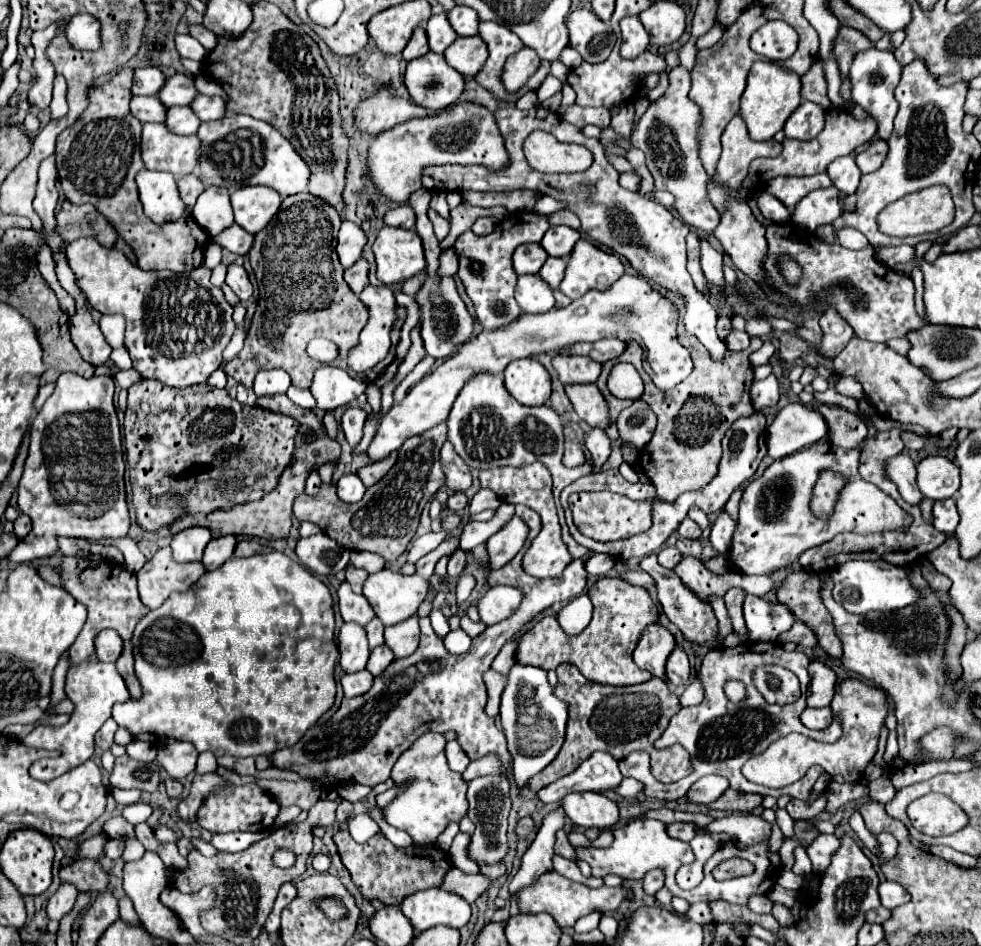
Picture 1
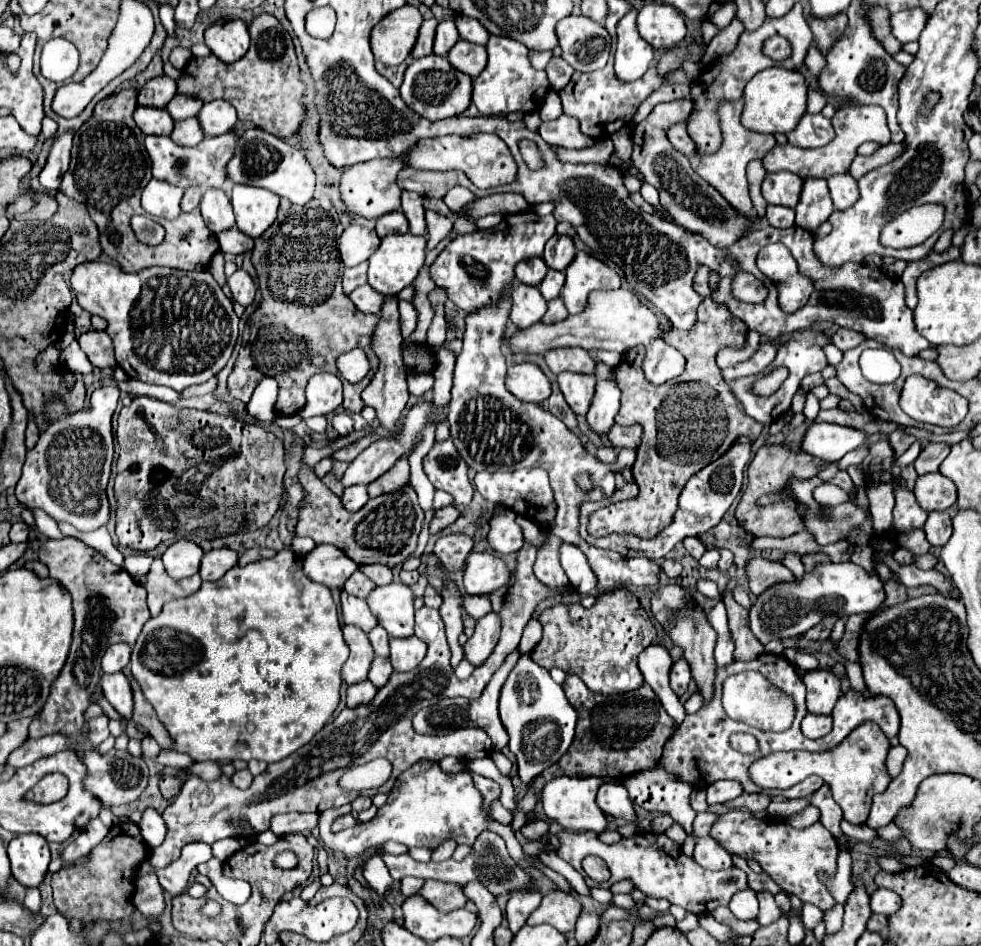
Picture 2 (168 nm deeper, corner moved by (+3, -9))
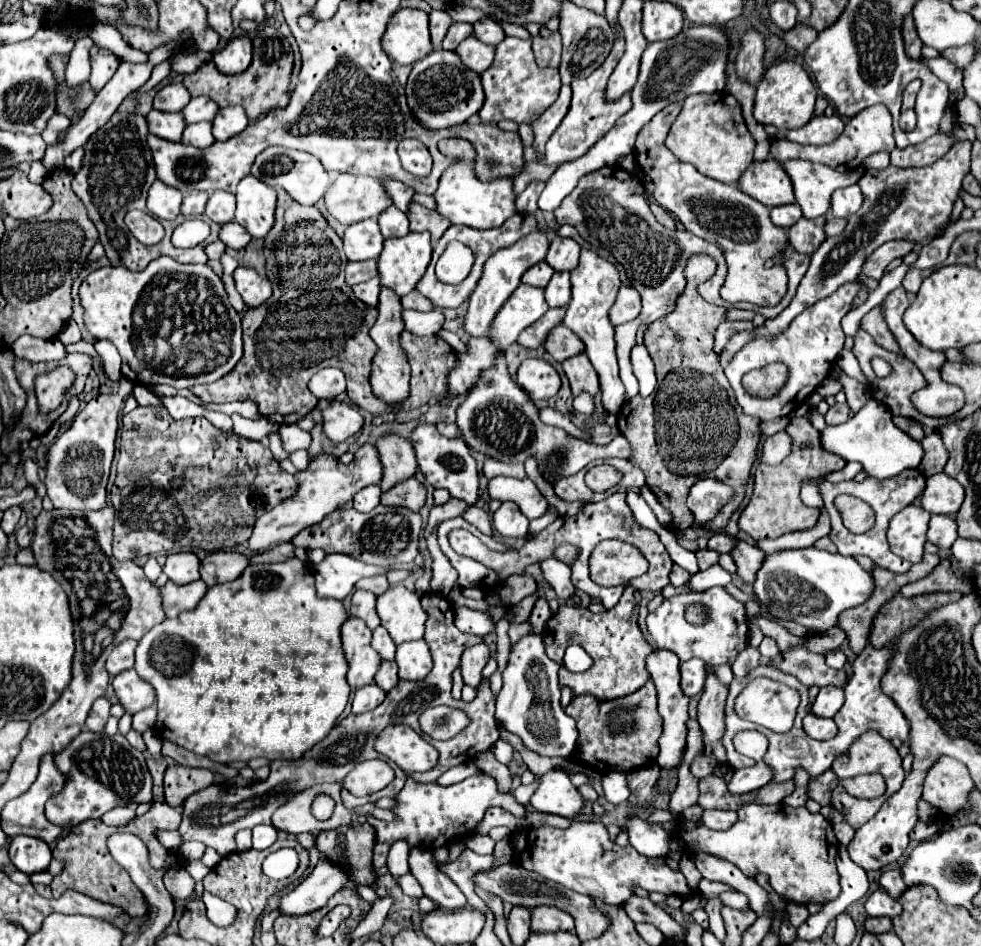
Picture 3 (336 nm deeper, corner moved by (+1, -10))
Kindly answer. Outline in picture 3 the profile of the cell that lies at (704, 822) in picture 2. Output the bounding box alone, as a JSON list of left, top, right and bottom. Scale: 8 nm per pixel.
[701,810,737,830]

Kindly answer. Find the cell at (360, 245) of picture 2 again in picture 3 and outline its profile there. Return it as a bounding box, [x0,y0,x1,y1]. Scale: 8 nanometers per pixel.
[343,218,385,262]

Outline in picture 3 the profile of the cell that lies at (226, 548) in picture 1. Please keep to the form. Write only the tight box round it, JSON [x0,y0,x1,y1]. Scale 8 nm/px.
[201,550,249,584]

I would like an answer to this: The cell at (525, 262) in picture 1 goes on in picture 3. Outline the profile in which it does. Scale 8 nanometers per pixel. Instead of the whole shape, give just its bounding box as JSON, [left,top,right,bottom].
[521,260,553,288]

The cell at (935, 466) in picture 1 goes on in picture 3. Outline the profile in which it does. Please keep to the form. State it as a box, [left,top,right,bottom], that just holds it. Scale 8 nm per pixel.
[921,474,963,514]

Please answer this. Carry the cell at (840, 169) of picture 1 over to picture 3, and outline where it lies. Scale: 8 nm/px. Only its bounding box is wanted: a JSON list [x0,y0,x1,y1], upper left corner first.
[831,184,863,218]

